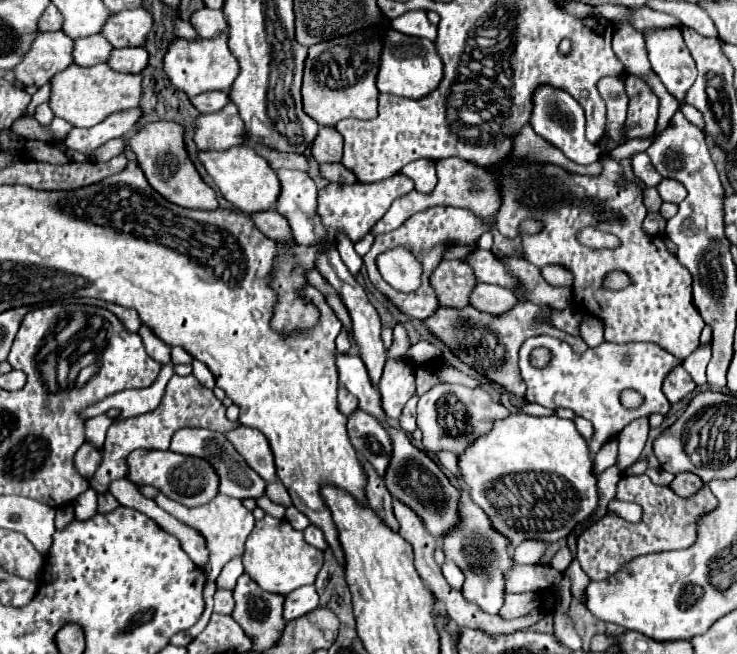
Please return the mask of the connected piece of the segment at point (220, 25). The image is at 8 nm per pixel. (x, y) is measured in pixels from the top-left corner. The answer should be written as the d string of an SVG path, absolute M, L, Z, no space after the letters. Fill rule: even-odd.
M201 8L191 14L191 24L199 36L215 36L215 32L225 32L227 22L221 10Z

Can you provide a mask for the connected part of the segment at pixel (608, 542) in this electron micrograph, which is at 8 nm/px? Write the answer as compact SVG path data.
M647 474L623 476L617 484L615 498L623 500L623 502L639 504L643 508L643 518L639 524L631 524L631 522L619 518L615 512L607 512L599 522L589 526L577 538L577 560L583 568L583 572L591 580L609 578L635 556L689 548L697 540L697 534L695 534L697 518L701 516L701 512L709 512L717 504L709 486L701 486L693 496L681 498L669 486L653 484Z

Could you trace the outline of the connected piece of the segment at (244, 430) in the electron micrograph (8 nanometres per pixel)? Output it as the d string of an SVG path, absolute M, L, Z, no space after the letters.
M237 426L229 432L225 432L225 438L233 444L233 448L245 458L245 462L265 480L265 482L275 482L275 462L271 448L267 444L267 438L253 428L247 426Z

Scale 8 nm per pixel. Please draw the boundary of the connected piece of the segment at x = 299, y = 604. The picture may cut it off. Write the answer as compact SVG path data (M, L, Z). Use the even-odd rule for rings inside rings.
M303 586L297 588L295 592L285 596L285 604L283 604L283 618L285 620L295 620L307 612L311 612L313 608L319 606L319 596L315 592L315 586Z

